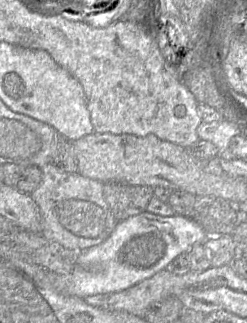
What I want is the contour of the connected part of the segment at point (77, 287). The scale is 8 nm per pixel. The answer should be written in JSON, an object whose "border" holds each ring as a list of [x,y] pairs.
{"border":[[[144,211],[119,221],[102,243],[78,252],[71,272],[54,277],[54,287],[64,294],[81,298],[120,292],[167,269],[177,256],[188,254],[194,244],[204,243],[208,237],[203,227],[192,219]]]}

